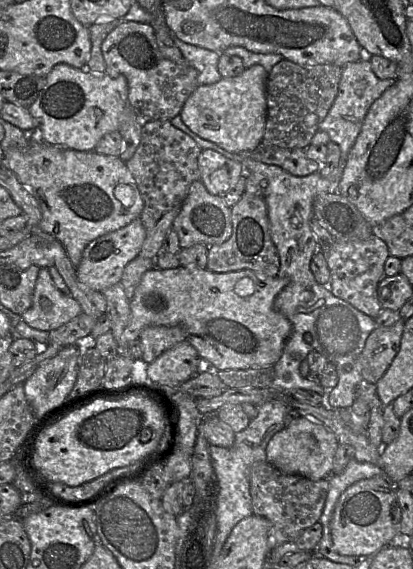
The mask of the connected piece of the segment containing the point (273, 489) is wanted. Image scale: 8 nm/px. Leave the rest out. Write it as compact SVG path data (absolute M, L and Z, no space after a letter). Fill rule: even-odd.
M257 461L250 469L250 495L253 514L268 519L271 529L268 536L270 550L296 539L306 528L319 522L329 491L328 479L313 481L296 474L286 474L268 461Z

